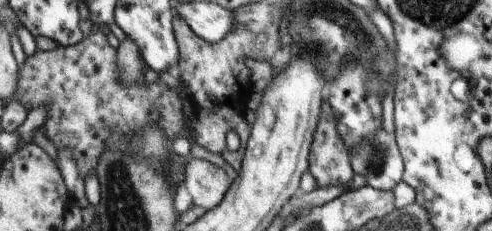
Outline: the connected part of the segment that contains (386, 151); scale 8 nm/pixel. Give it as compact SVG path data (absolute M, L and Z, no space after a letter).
M381 127L370 138L364 138L360 144L349 149L349 162L354 174L364 178L366 186L375 190L392 190L401 180L403 174L403 161L392 132L384 131Z

